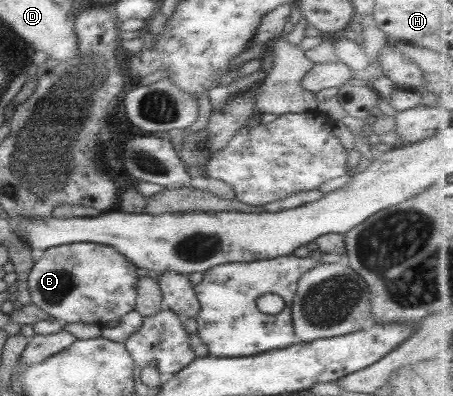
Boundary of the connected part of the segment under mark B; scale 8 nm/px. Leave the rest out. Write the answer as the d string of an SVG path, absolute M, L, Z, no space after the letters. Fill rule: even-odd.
M81 242L43 250L42 256L32 263L26 284L30 295L30 305L46 312L53 320L63 324L80 321L84 324L104 326L106 322L116 322L127 312L134 311L138 279L136 267L111 246Z

